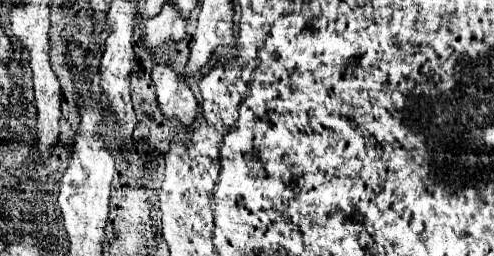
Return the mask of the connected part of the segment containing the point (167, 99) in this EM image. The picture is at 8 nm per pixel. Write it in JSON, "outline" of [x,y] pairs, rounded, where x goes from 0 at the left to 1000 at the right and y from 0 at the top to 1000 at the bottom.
{"outline":[[[314,254],[306,277],[314,332],[318,418],[330,465],[350,465],[370,496],[383,496],[399,449],[399,395],[374,309],[362,309],[342,254]]]}

